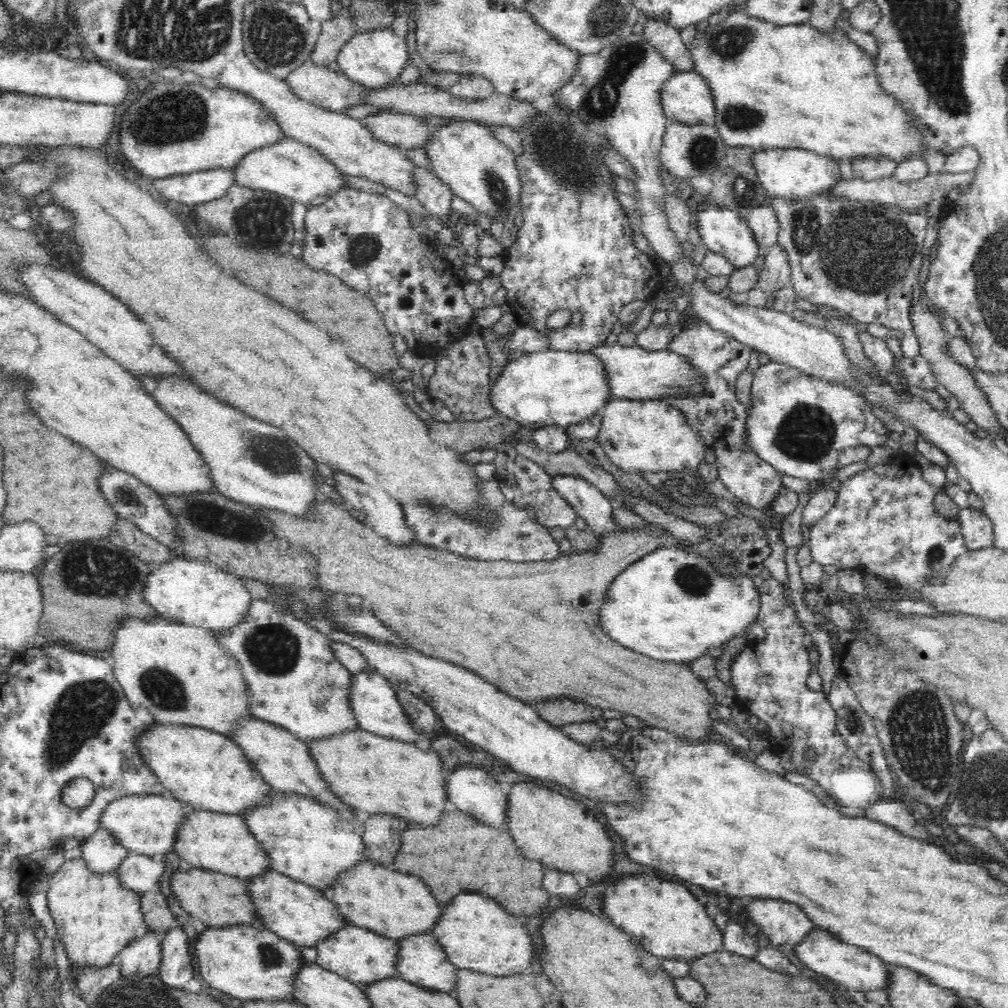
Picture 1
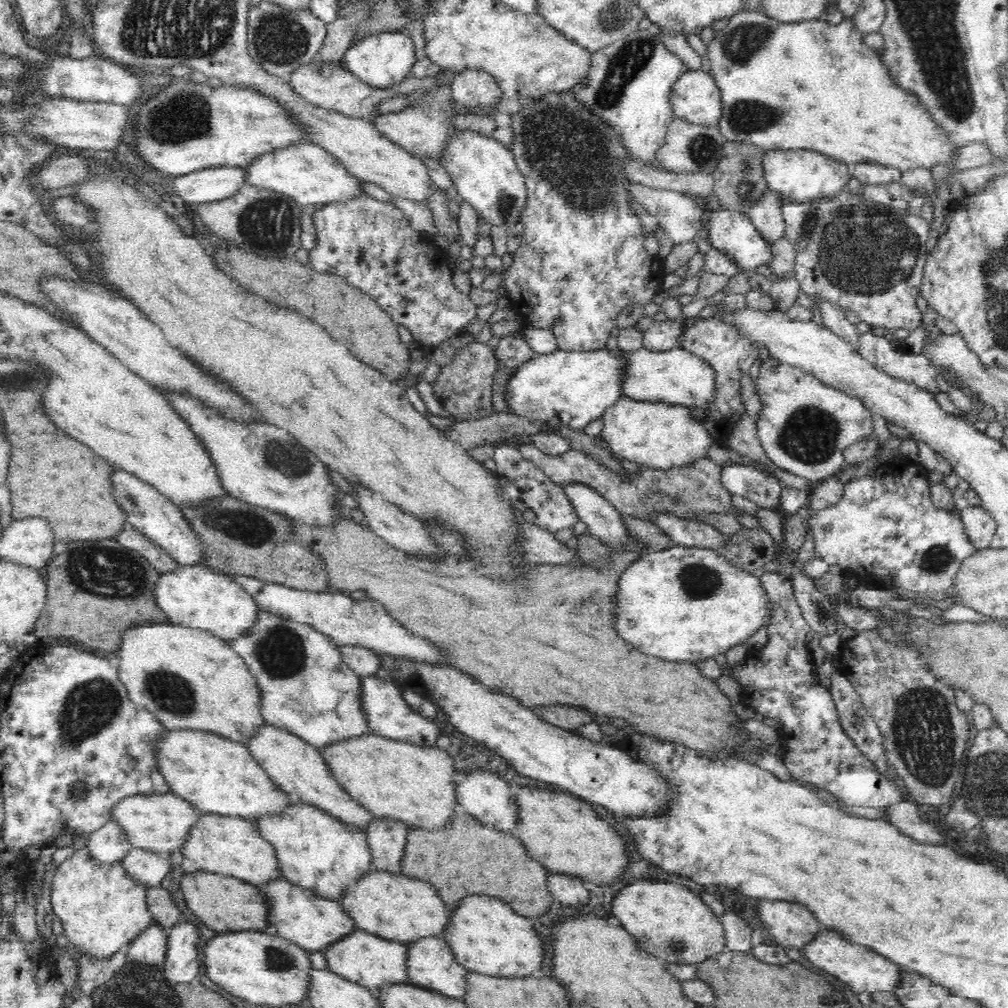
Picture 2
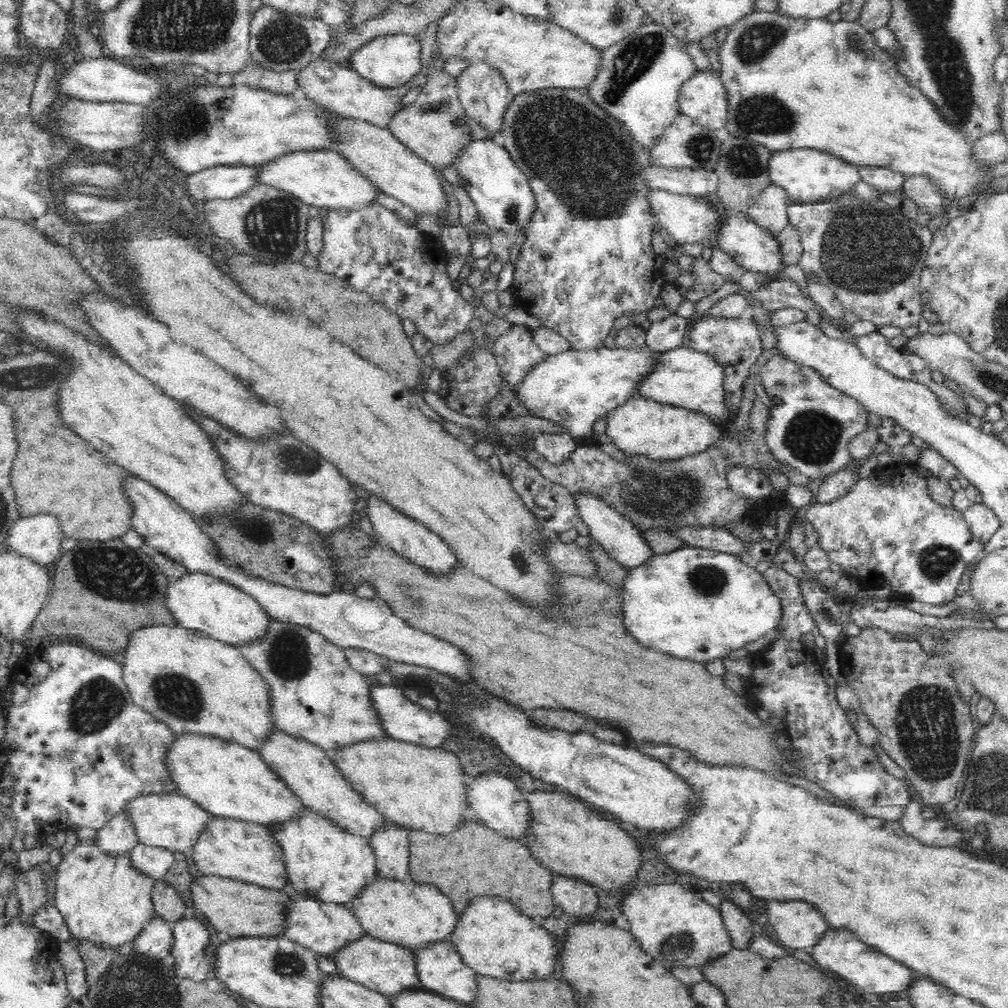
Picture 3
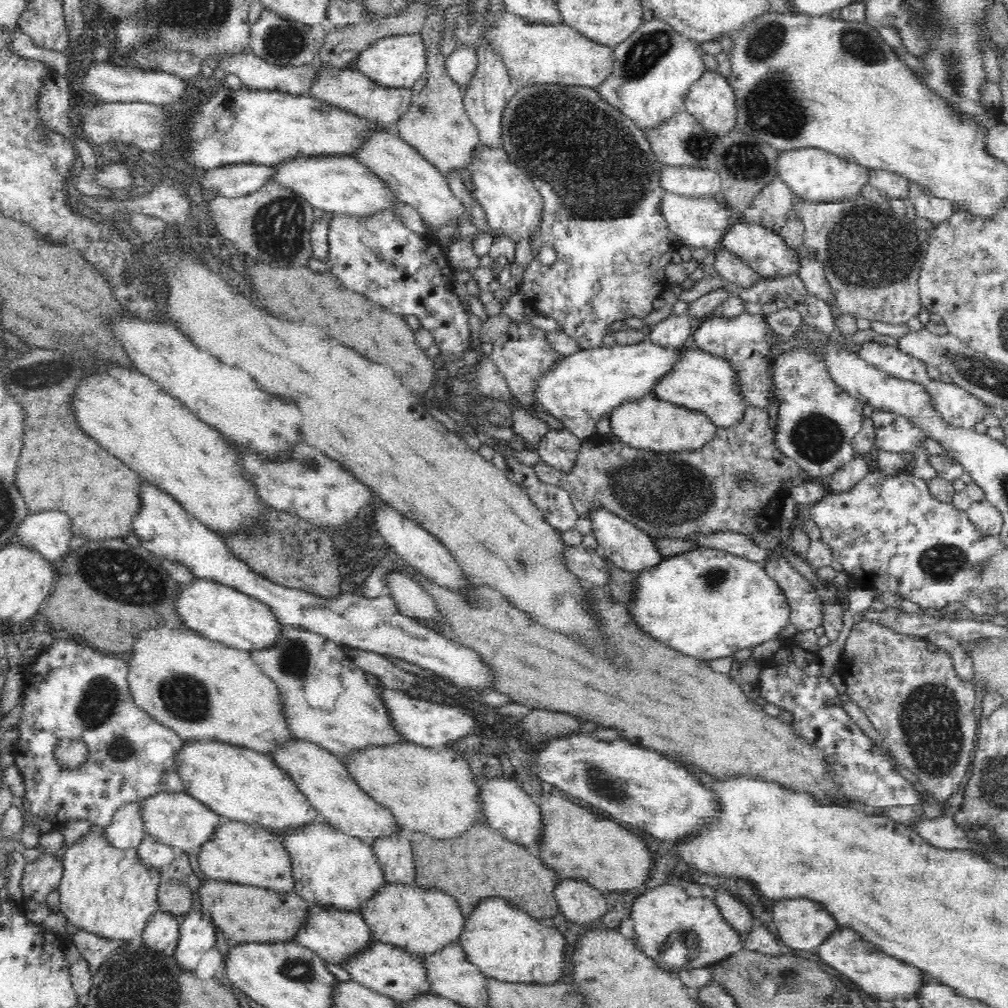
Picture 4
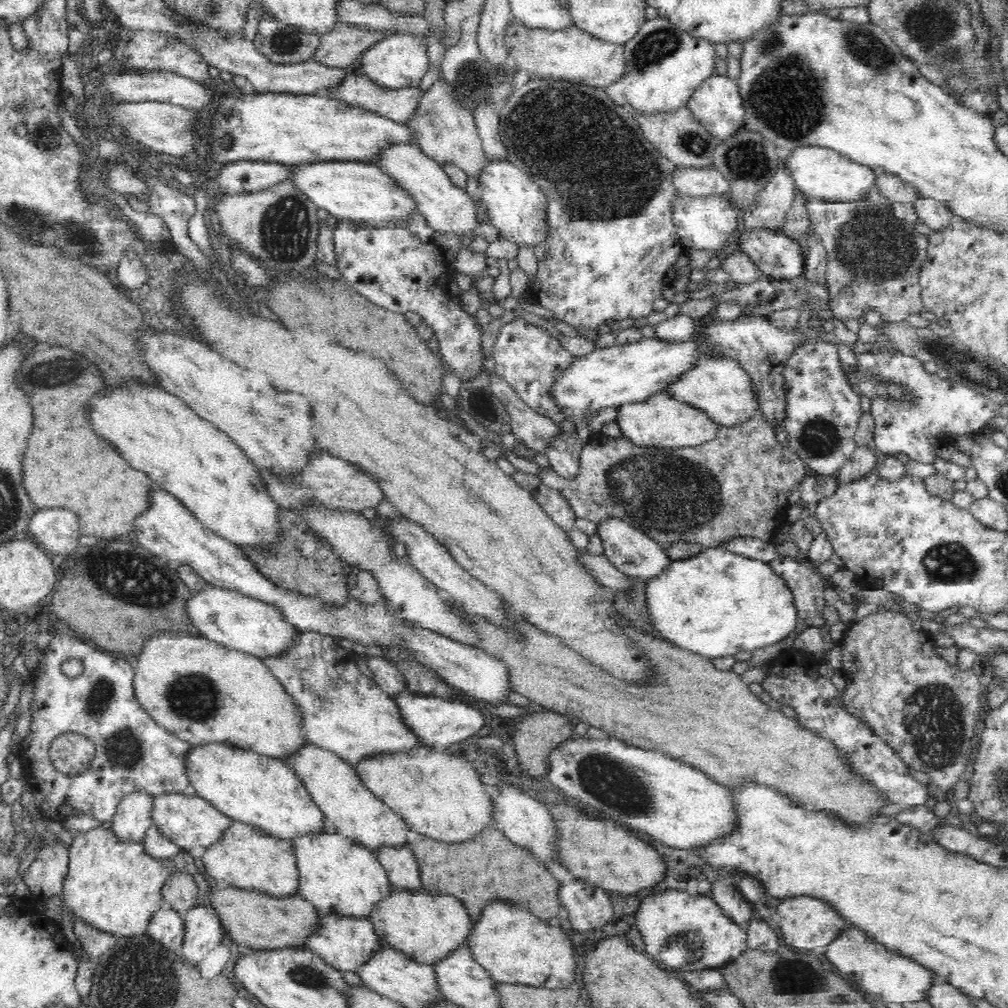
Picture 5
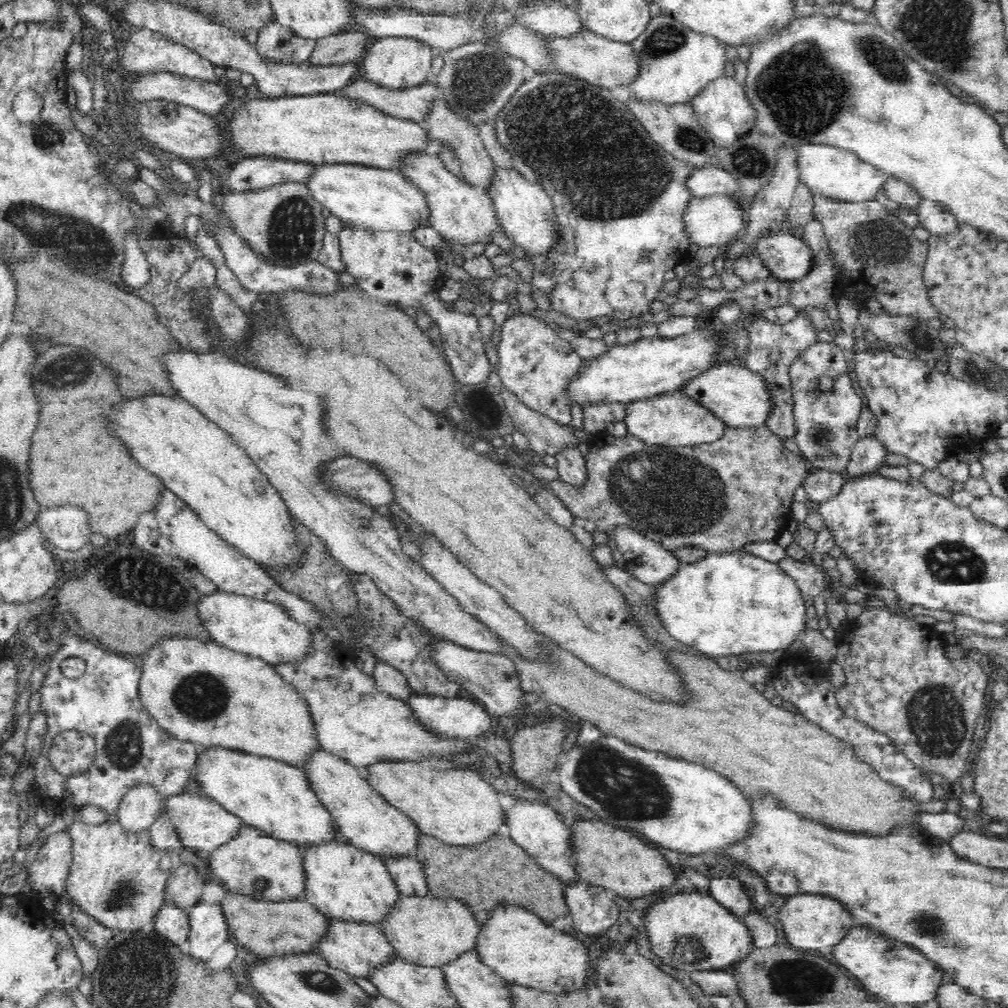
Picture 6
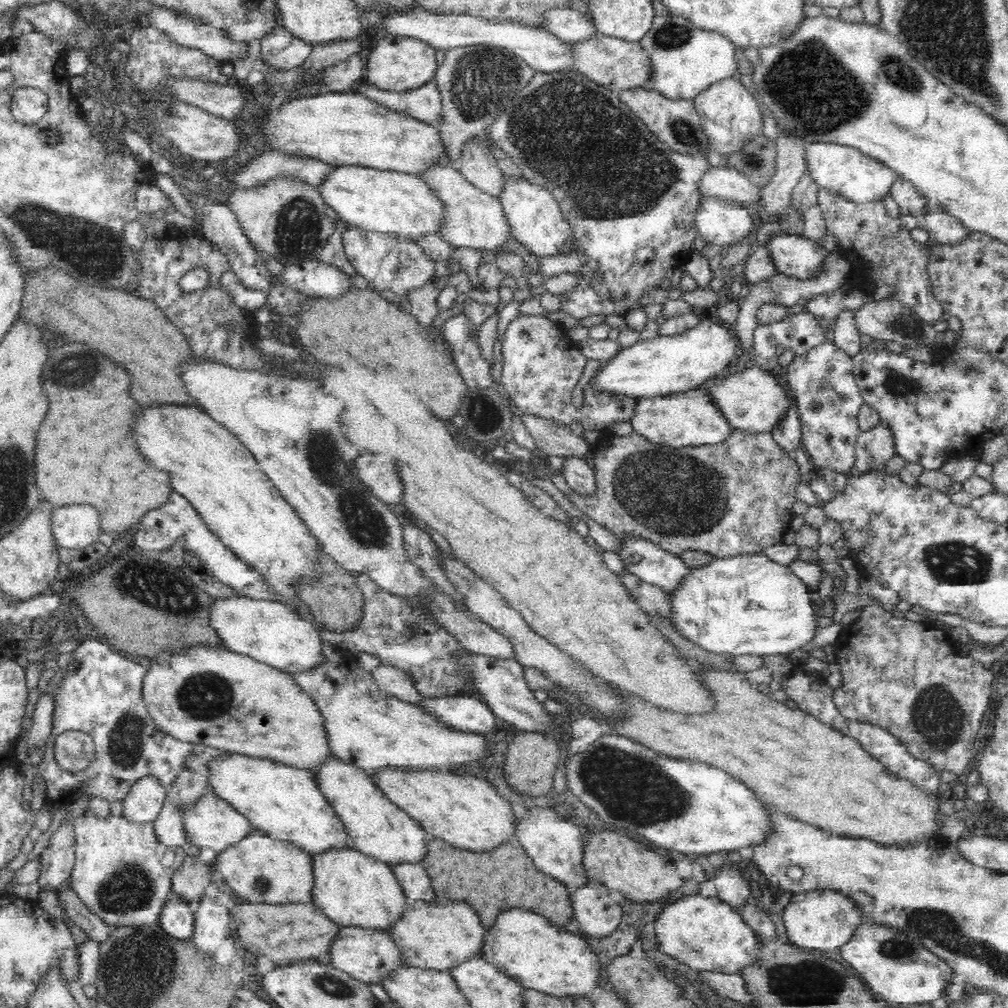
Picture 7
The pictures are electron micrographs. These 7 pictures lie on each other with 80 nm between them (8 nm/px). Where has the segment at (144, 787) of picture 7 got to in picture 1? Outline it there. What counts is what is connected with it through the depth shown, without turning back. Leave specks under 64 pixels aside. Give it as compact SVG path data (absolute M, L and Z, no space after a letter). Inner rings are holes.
M104 827L83 839L80 848L88 867L97 873L115 871L129 853L114 832Z

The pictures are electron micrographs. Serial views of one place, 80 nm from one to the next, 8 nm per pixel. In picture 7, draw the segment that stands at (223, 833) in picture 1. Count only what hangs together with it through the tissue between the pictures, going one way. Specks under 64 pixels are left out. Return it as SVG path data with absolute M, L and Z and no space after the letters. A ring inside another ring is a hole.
M255 831L247 839L220 852L213 864L238 898L252 904L304 904L315 900L312 856L288 841Z

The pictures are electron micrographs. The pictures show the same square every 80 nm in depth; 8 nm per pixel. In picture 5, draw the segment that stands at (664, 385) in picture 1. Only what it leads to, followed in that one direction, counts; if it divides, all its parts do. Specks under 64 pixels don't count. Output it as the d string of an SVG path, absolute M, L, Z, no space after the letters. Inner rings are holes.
M705 355L696 368L683 374L666 392L678 400L706 411L712 420L725 427L744 424L761 410L759 393L756 392L756 383L752 383L752 377L736 359L724 356Z

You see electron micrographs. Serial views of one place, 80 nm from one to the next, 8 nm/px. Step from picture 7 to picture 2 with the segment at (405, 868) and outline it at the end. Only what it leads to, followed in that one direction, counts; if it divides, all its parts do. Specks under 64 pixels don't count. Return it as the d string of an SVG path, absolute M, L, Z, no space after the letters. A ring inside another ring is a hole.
M375 817L366 830L366 836L374 870L402 875L402 858L408 836L406 825L394 819Z

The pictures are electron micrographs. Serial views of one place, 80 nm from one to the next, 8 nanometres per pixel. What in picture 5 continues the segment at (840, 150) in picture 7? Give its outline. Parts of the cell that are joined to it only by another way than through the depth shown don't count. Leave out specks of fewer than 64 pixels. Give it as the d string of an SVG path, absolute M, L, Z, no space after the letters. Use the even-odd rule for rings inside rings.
M800 145L791 152L784 153L782 161L792 171L796 188L802 190L808 197L830 201L858 201L862 198L869 198L872 188L876 185L878 175L876 172L833 148Z

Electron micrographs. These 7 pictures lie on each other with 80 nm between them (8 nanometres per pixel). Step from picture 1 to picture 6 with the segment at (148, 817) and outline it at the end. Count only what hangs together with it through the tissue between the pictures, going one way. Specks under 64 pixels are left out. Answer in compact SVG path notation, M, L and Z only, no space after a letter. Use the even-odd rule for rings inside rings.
M196 794L170 795L162 802L162 813L168 811L168 817L172 817L178 833L182 847L190 847L193 850L205 850L213 852L216 848L234 840L240 834L240 830L246 825L236 813L232 813L218 803L212 797Z

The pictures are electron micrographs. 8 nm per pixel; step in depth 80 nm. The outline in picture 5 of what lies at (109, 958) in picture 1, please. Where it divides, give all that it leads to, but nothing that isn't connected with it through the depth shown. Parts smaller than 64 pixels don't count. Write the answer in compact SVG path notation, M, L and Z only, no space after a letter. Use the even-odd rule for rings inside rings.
M101 824L87 832L72 832L68 840L71 847L70 866L63 884L62 904L70 907L76 917L80 917L103 932L110 932L117 937L138 937L147 932L152 916L161 908L164 883L173 873L172 858L153 857L146 852L143 841L120 839L110 824Z

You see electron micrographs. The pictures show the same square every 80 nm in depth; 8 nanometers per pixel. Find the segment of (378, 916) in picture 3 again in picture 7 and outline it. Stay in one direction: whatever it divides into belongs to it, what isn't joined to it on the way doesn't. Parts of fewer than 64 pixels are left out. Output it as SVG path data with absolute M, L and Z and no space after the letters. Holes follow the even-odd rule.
M418 900L408 902L404 916L387 933L402 950L408 967L451 972L468 960L482 956L487 931L480 916L468 904Z

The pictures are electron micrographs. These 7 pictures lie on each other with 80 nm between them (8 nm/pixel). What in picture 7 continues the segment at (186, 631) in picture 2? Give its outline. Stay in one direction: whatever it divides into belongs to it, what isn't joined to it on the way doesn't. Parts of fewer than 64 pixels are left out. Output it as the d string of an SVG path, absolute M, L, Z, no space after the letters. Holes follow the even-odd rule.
M196 646L196 648L188 648L184 652L162 652L160 656L156 656L150 660L150 669L148 670L148 674L146 674L146 678L144 678L142 696L157 728L171 737L176 737L178 740L188 741L194 745L208 745L224 751L256 757L257 759L270 759L290 767L308 769L313 772L316 771L316 768L322 767L326 760L336 757L334 756L334 751L332 751L331 740L328 739L326 719L324 719L320 707L316 705L312 696L305 693L303 688L296 683L294 677L267 664L258 662L249 656L231 651L228 648Z

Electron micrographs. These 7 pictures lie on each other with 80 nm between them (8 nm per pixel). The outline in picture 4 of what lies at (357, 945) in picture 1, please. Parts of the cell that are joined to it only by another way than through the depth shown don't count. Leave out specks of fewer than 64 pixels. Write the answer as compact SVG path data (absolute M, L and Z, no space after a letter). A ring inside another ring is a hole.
M374 942L364 953L355 956L344 969L350 975L351 980L371 988L373 992L378 992L398 1004L412 1003L432 994L425 962L392 944Z

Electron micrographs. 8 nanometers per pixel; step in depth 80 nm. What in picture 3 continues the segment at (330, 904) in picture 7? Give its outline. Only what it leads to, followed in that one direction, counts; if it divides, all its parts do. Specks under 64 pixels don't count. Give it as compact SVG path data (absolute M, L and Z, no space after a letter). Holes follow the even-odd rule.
M311 809L299 820L269 828L282 845L289 886L302 898L343 906L358 899L380 877L369 838L348 834Z

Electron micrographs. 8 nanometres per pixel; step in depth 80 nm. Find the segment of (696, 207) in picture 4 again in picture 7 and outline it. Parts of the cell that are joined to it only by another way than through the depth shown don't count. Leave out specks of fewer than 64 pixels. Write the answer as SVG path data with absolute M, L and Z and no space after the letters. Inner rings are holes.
M705 197L696 216L700 238L708 243L728 248L756 235L757 215L734 203L716 197Z

